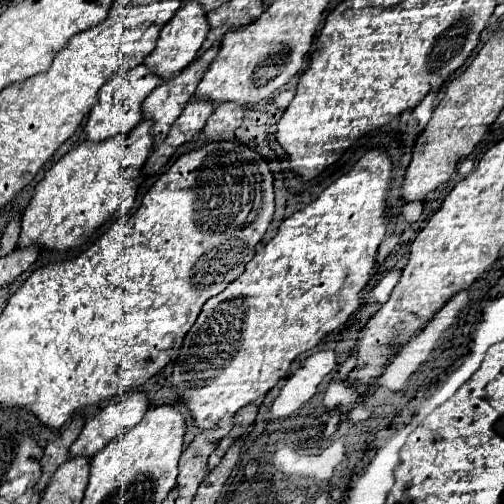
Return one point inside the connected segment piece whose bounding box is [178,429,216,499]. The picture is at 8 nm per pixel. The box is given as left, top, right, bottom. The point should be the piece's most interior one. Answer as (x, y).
(193, 467)

